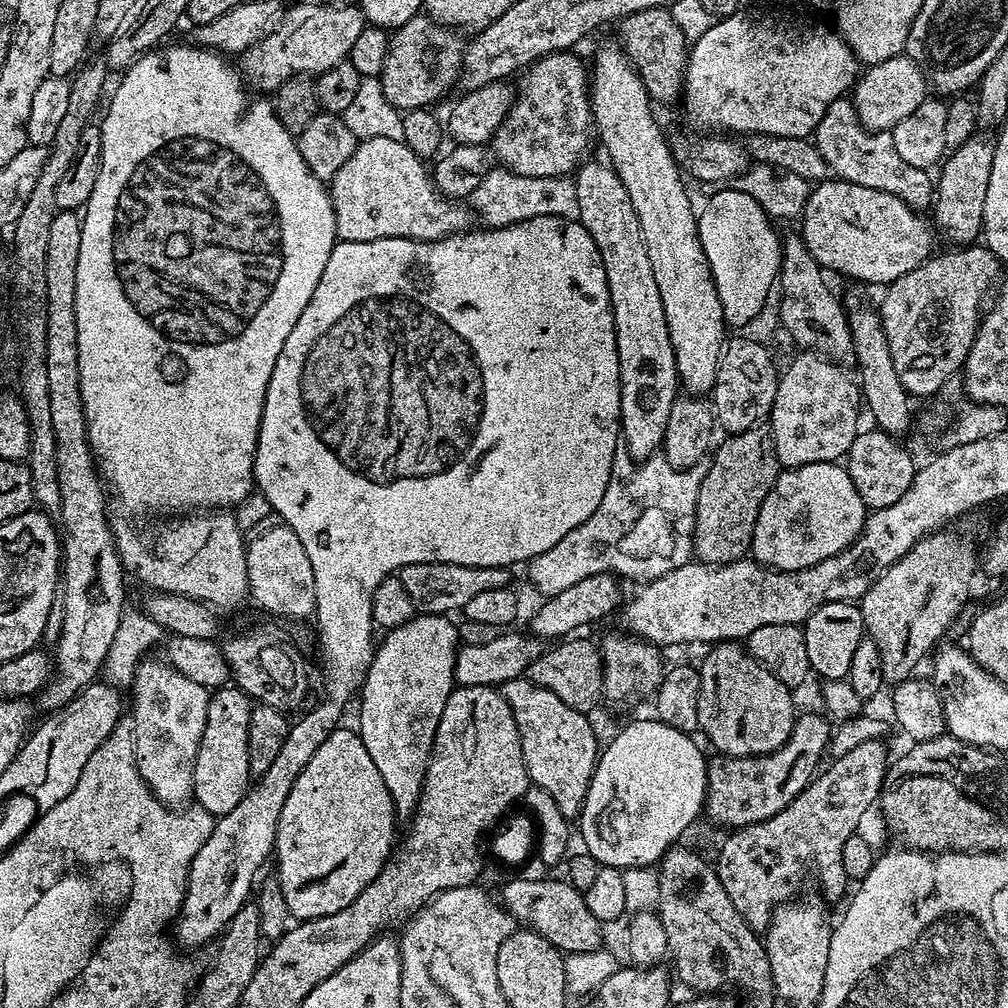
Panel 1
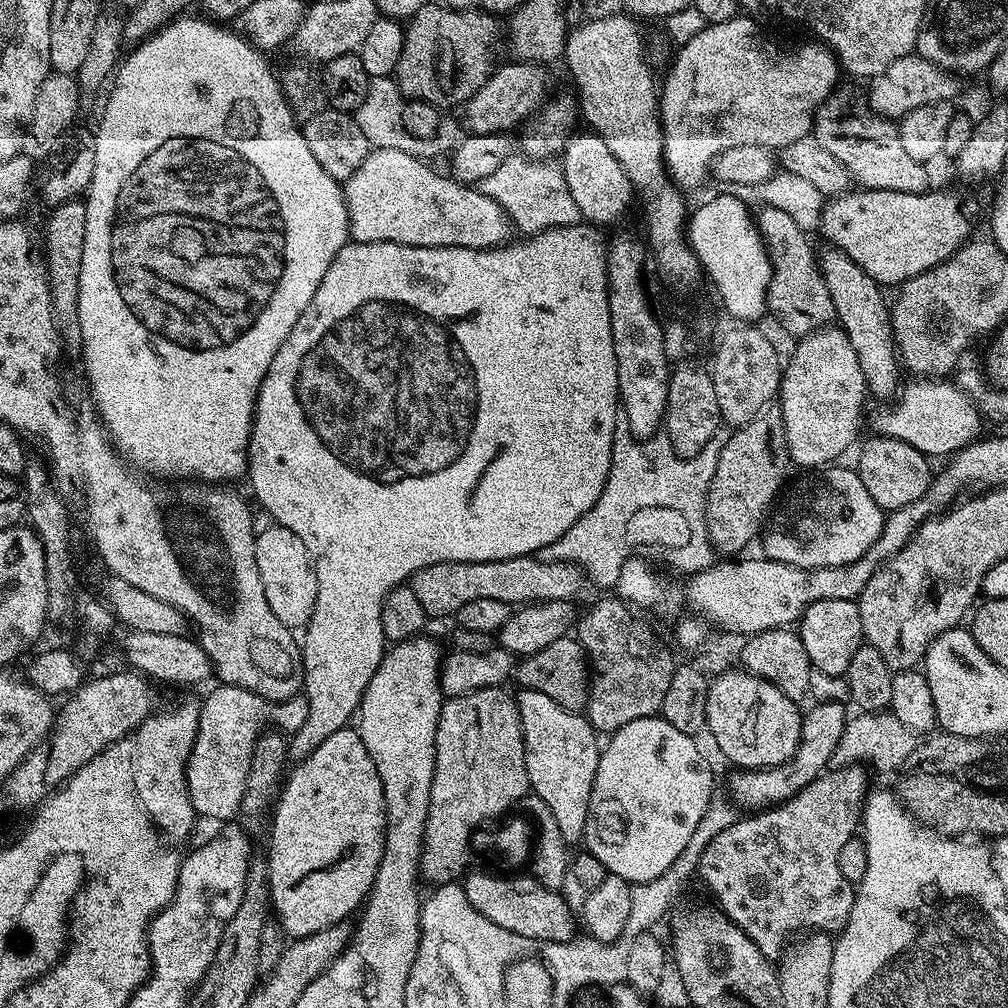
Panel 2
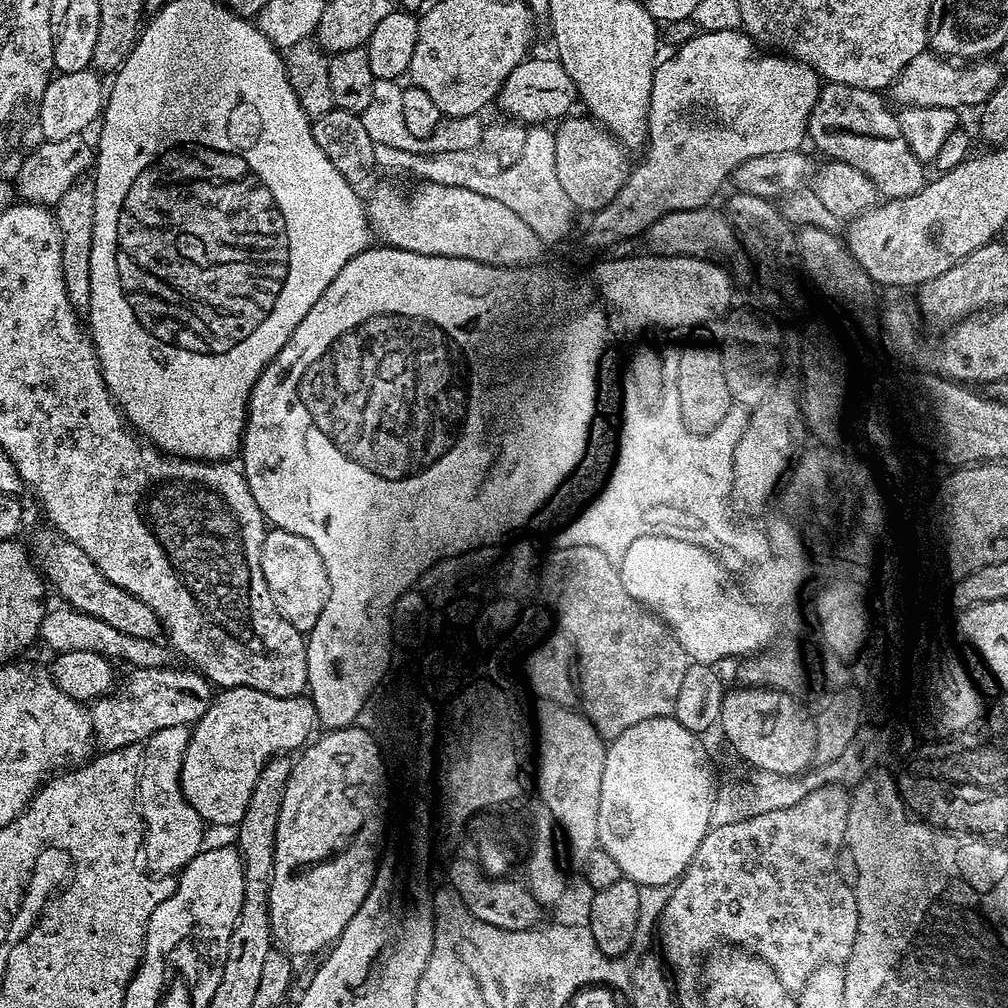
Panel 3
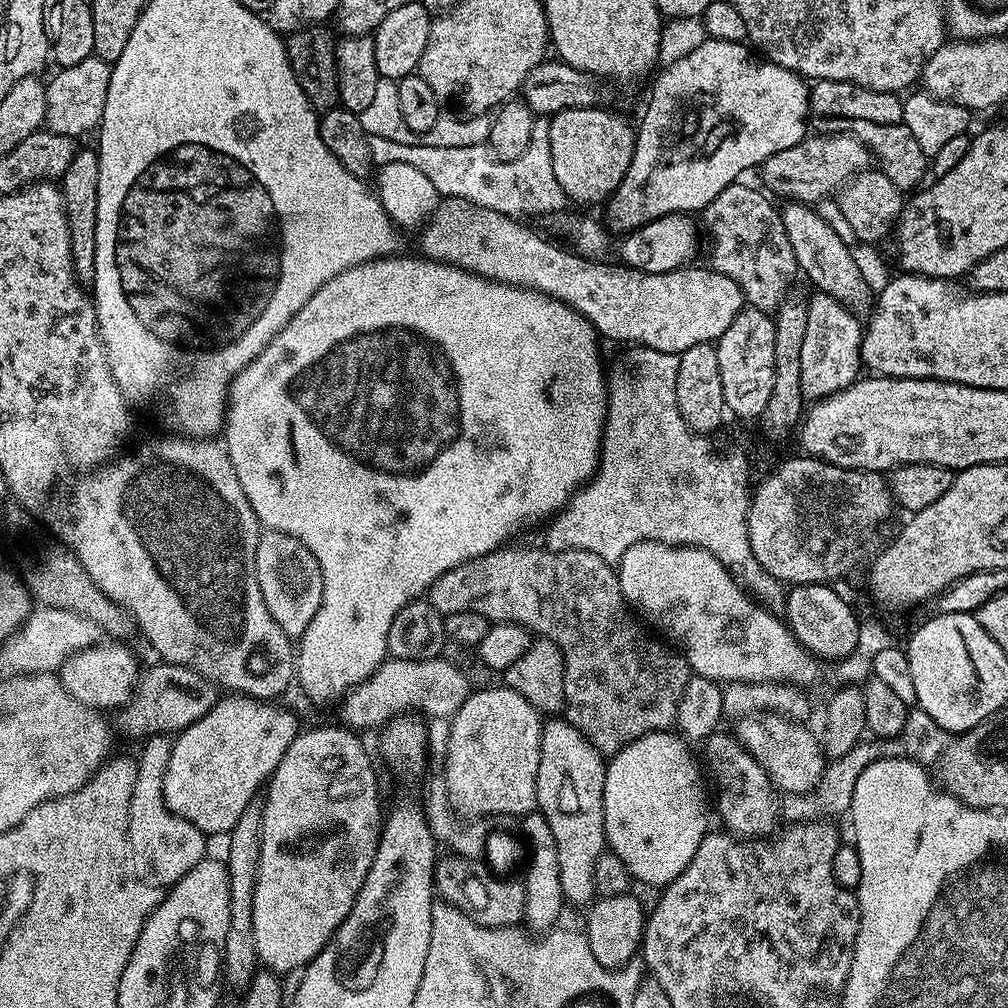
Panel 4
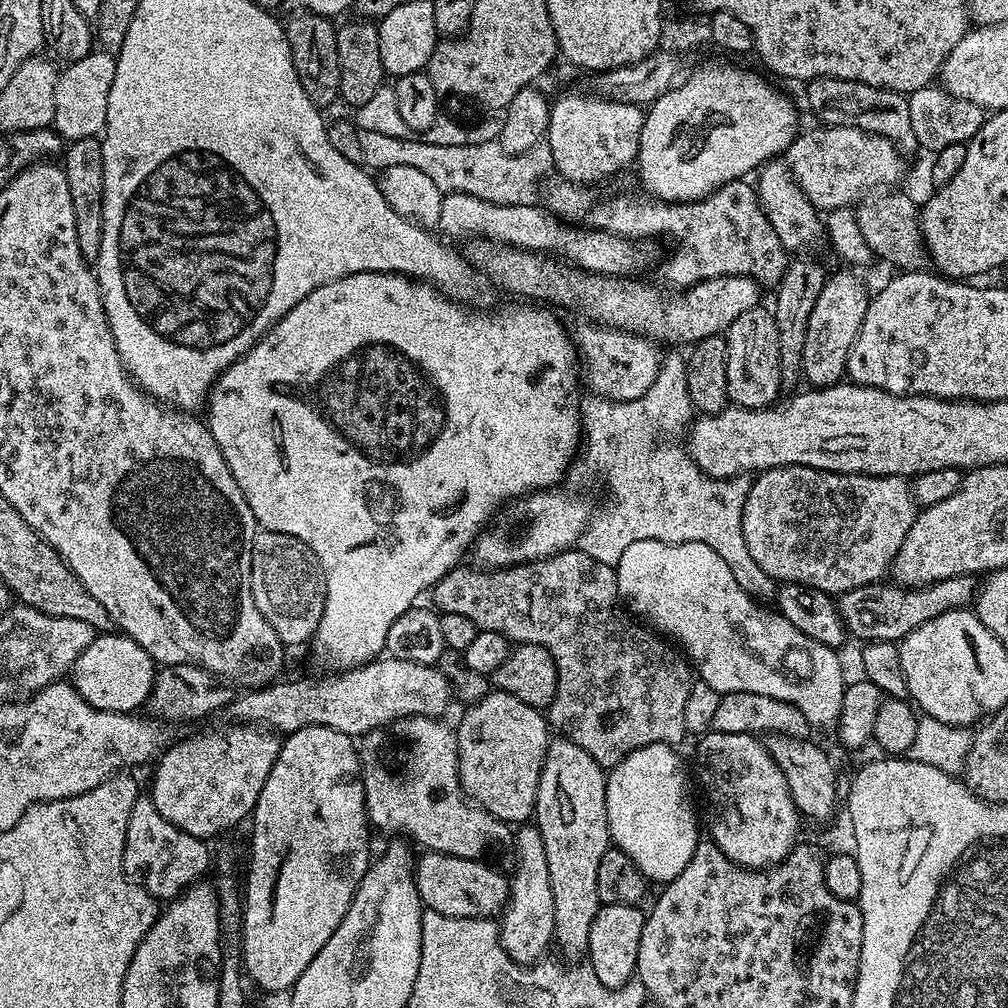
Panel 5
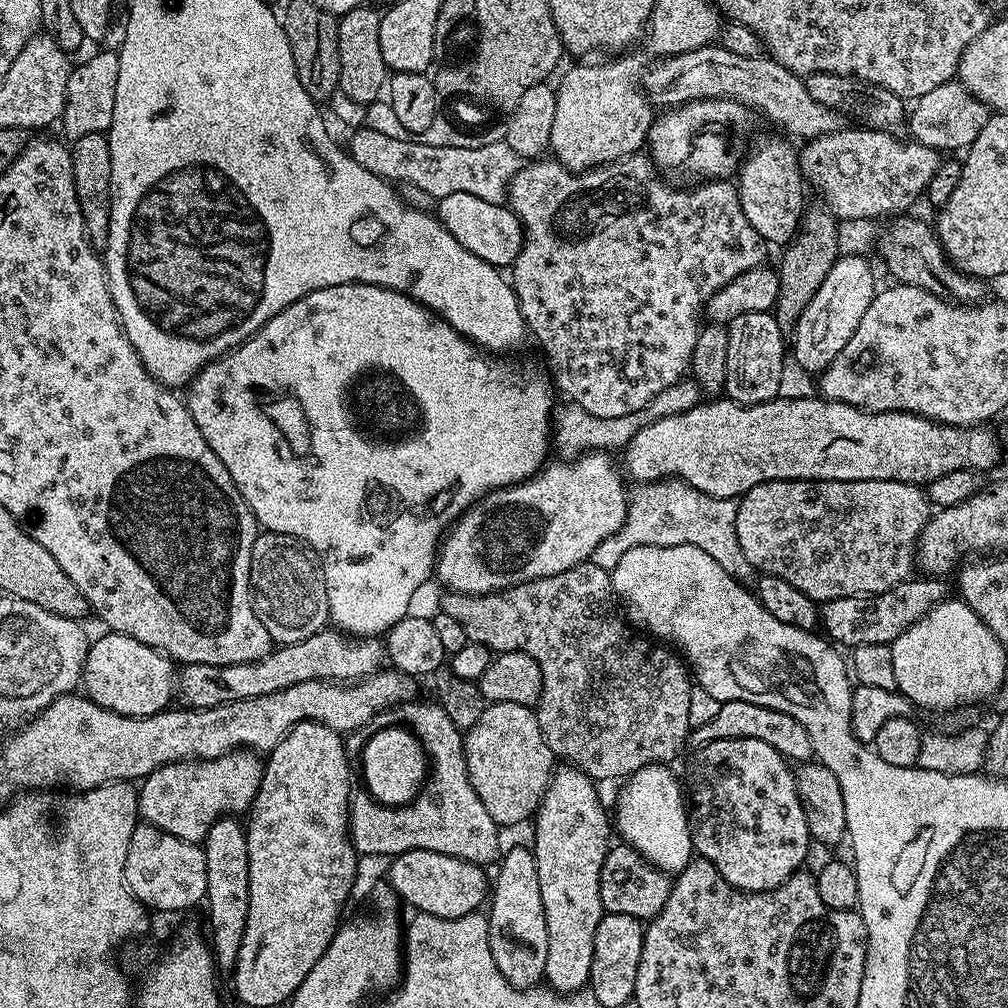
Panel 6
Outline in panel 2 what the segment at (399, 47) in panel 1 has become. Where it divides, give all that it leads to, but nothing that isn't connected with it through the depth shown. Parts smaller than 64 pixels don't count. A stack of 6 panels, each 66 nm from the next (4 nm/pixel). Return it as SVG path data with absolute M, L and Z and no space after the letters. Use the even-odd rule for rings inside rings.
M429 2L407 21L402 58L396 67L394 79L404 98L424 100L427 104L435 104L437 108L447 110L455 104L463 105L492 75L492 51L496 48L496 39L499 36L501 39L502 28L496 25L497 17L493 13L482 12L479 8L449 8L440 4Z

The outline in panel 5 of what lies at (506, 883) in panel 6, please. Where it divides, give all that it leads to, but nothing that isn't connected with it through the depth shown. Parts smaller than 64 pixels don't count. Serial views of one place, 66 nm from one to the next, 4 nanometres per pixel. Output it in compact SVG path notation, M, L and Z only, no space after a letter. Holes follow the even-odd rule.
M520 826L516 832L516 869L510 872L508 903L498 920L500 944L516 964L531 966L545 955L556 935L554 894L550 891L550 870L546 870L546 846L534 826Z

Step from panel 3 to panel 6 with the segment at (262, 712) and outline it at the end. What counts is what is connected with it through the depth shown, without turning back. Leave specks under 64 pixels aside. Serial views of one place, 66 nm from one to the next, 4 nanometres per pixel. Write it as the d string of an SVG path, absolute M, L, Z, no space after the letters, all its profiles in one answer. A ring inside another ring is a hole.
M251 750L228 752L213 760L179 760L156 768L138 788L138 816L174 838L200 844L214 822L247 813L262 782L264 760Z

